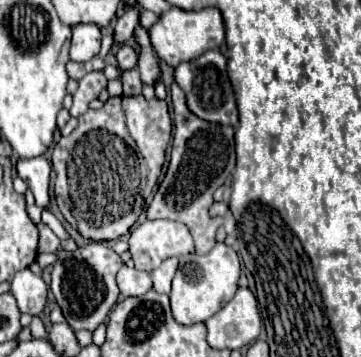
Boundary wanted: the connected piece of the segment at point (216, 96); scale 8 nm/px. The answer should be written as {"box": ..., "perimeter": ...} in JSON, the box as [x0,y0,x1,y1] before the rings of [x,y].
{"box":[176,51,238,129],"perimeter":[[[206,51],[202,57],[178,65],[176,67],[176,83],[186,93],[188,109],[194,115],[198,115],[204,121],[222,123],[222,125],[230,125],[236,129],[238,109],[236,109],[234,91],[228,81],[228,73],[226,73],[226,55],[222,51]]]}

